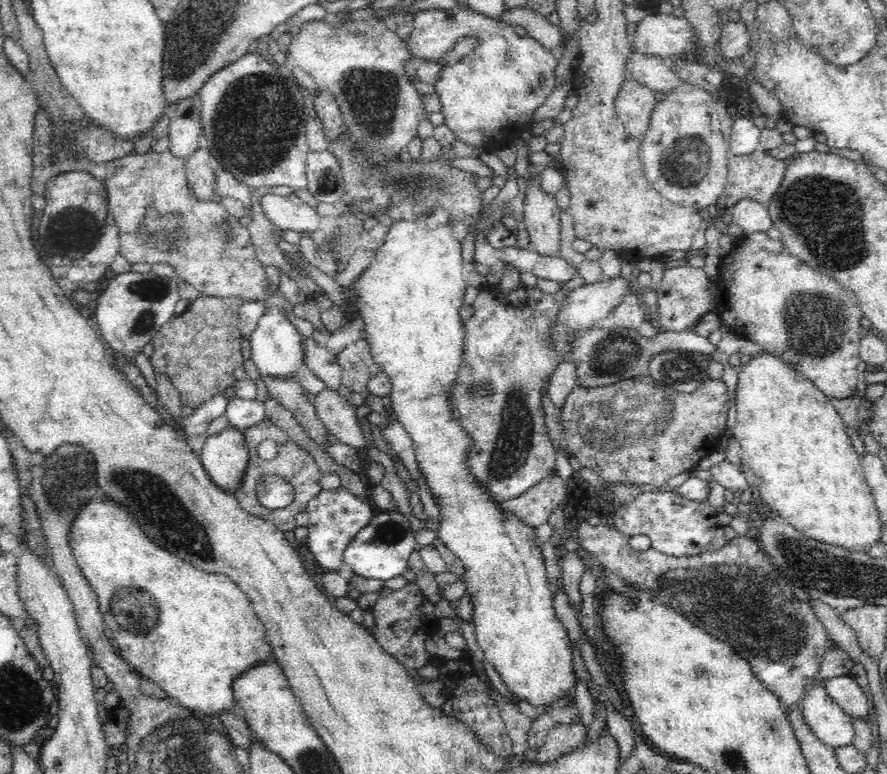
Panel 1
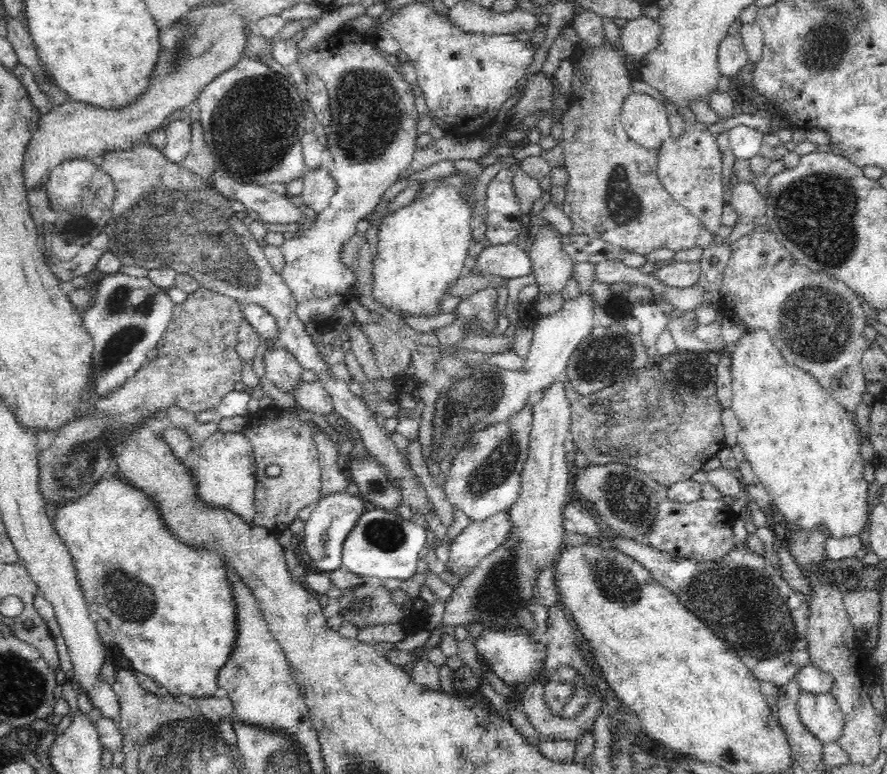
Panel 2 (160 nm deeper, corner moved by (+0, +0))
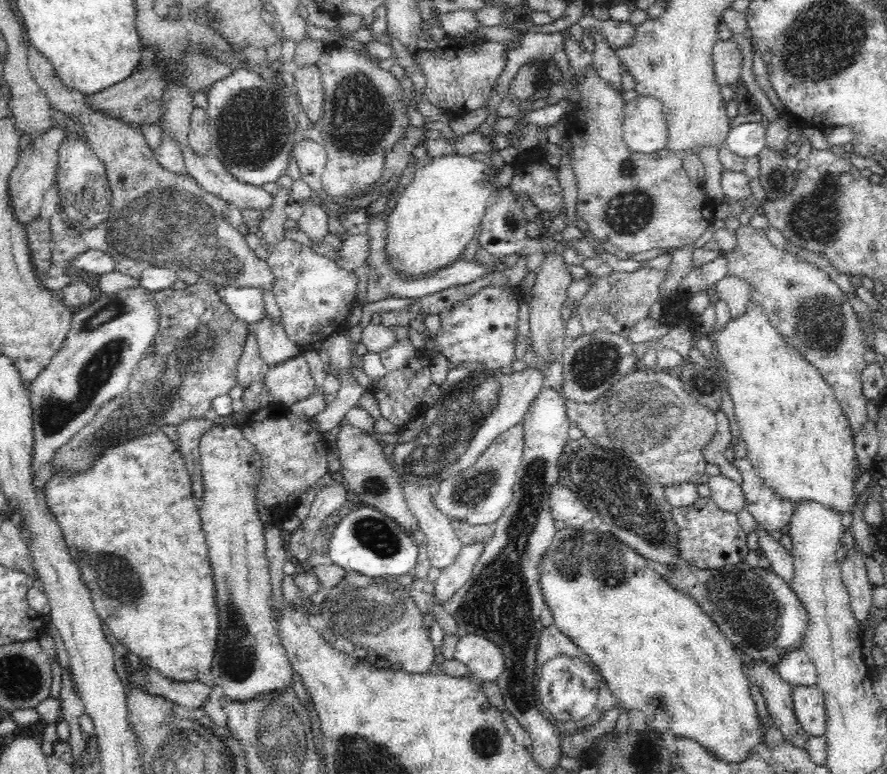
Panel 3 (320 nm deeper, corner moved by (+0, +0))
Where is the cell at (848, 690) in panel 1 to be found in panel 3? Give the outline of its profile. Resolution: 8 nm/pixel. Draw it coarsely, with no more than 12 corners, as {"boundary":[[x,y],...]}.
{"boundary":[[803,649],[782,658],[776,671],[792,686],[817,682]]}

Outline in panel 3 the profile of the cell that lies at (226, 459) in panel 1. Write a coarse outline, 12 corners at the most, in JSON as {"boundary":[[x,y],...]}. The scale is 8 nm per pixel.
{"boundary":[[200,440],[199,516],[219,607],[202,682],[233,702],[290,690],[269,618],[261,456]]}

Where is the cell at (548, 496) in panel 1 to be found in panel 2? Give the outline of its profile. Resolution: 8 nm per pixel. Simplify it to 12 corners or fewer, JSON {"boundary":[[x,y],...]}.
{"boundary":[[508,511],[471,521],[447,568],[464,577],[506,540]]}

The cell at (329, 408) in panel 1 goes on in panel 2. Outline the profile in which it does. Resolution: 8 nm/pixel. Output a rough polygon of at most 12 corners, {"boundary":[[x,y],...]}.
{"boundary":[[300,379],[291,395],[298,406],[324,418],[332,398],[318,381]]}

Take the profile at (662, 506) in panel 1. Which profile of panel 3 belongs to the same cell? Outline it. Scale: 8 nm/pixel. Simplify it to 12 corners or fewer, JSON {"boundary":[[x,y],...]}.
{"boundary":[[710,496],[672,508],[680,557],[700,569],[745,560],[751,534]]}

